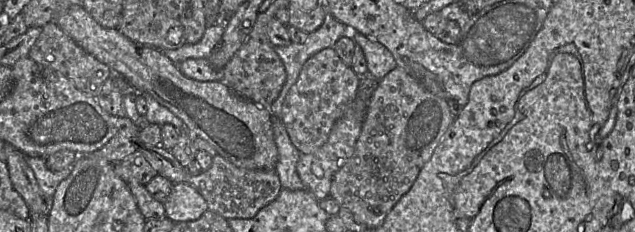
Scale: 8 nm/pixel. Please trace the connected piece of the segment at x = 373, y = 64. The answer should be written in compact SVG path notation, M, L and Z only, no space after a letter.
M356 31L351 32L351 36L355 43L363 50L369 77L379 82L391 70L397 67L391 52L382 44Z

